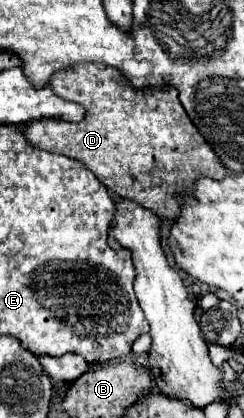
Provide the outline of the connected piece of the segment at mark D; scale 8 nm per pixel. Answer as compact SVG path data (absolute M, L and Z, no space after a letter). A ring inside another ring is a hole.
M76 63L62 71L52 73L48 85L58 95L58 87L62 93L62 99L80 103L86 109L86 117L80 123L66 123L58 119L40 119L30 121L22 127L22 135L28 137L26 141L38 149L60 153L66 157L72 157L80 161L86 169L90 169L100 183L104 183L106 189L110 189L114 195L122 199L130 199L146 209L150 209L156 215L162 215L170 221L174 221L180 213L182 199L176 197L182 191L192 193L194 181L198 177L214 177L222 179L228 175L228 171L220 165L220 159L212 153L204 137L198 133L198 129L188 119L180 99L178 91L172 87L148 87L148 89L136 89L120 71L116 71L110 65L104 63Z

